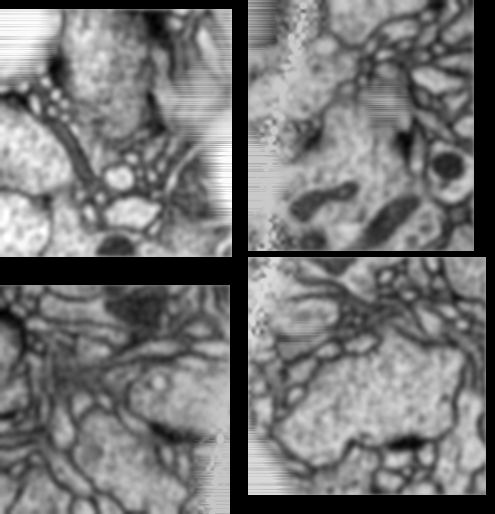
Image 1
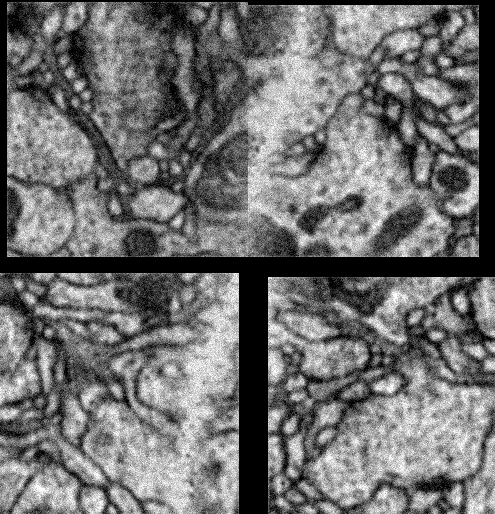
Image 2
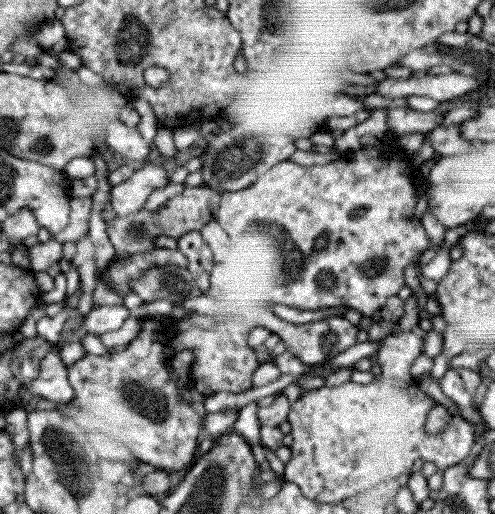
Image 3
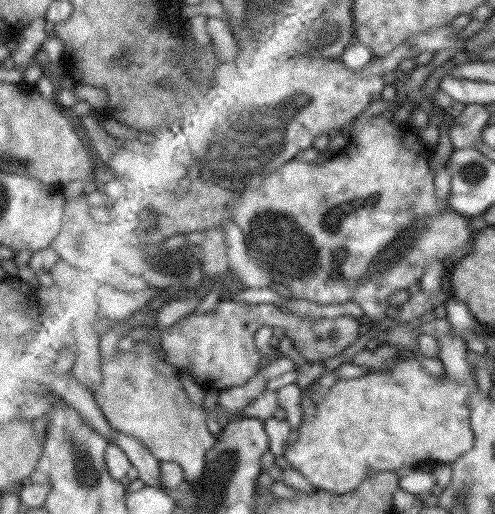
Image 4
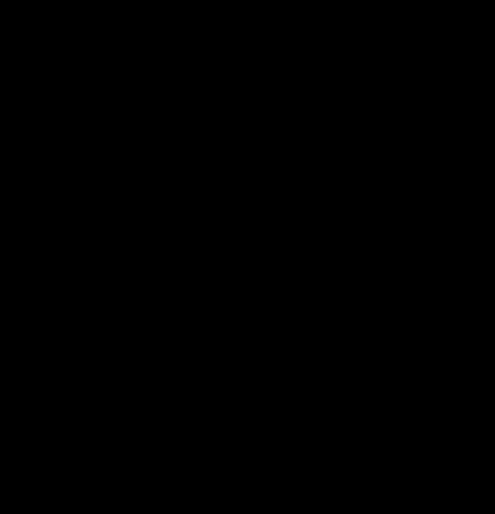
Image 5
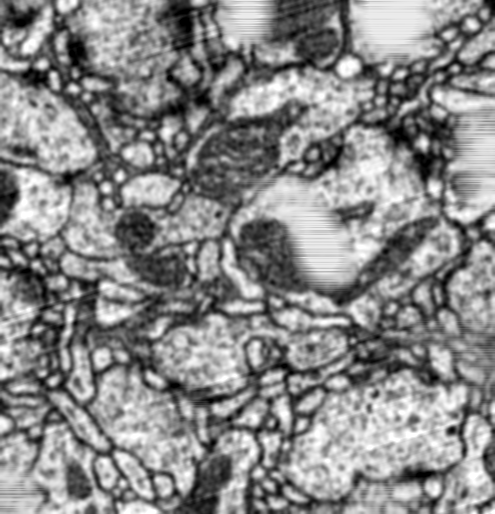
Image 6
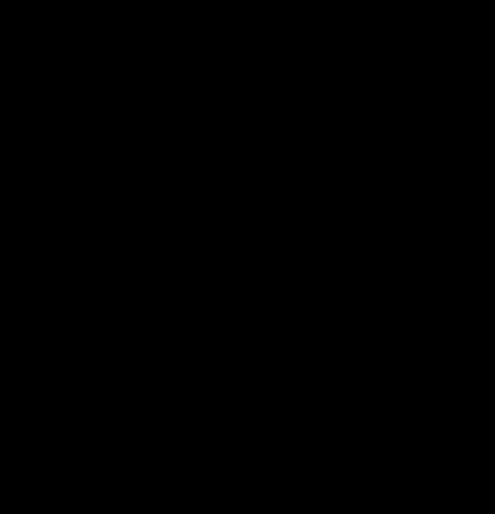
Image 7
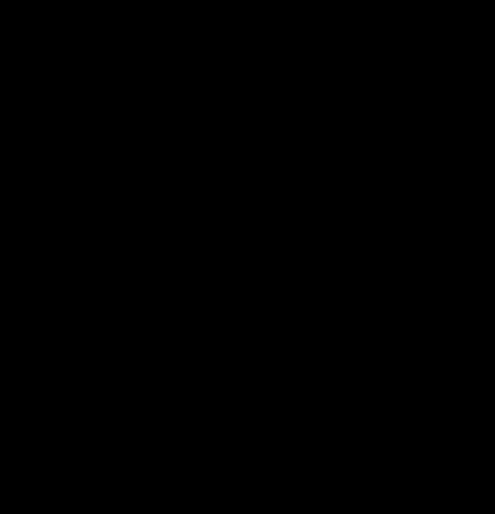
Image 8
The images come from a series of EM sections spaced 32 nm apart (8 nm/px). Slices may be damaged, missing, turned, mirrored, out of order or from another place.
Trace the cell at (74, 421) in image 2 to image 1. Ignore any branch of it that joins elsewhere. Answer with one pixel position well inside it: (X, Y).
(63, 429)

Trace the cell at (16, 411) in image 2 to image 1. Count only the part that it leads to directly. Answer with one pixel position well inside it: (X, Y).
(2, 426)

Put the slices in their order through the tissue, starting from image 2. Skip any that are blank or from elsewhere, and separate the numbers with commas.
2, 1, 6, 4, 3

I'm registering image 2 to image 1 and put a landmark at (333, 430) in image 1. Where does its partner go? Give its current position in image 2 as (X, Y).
(363, 471)

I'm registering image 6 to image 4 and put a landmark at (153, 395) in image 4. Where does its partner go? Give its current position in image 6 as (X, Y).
(144, 405)

